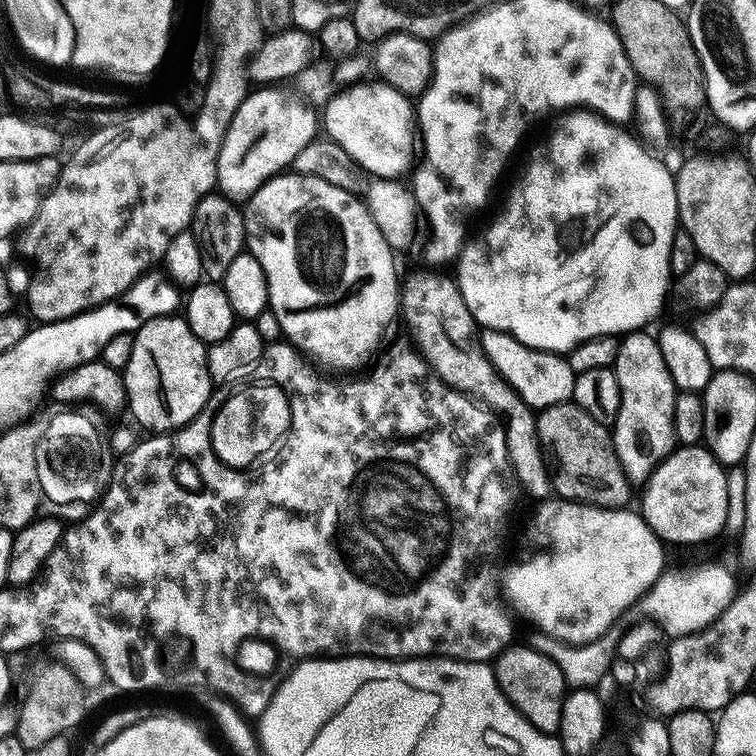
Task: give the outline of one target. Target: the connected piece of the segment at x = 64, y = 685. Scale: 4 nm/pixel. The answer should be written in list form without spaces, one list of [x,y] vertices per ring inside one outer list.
[[[51,659],[46,661],[45,664],[38,665],[33,670],[32,677],[28,680],[28,689],[24,692],[24,701],[18,704],[16,731],[14,734],[26,749],[37,748],[42,746],[42,742],[50,742],[50,738],[58,738],[71,733],[71,728],[78,727],[84,720],[84,696],[86,696],[86,689],[78,682],[78,678],[74,678],[74,674],[70,674],[70,670],[65,664],[61,664],[59,659]]]

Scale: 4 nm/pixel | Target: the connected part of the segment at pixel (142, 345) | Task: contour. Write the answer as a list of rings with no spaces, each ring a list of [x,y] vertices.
[[[176,314],[171,316],[159,316],[153,320],[146,320],[141,328],[134,333],[134,354],[130,354],[130,362],[124,367],[124,369],[122,369],[122,375],[124,378],[124,389],[128,395],[126,401],[127,411],[132,411],[132,416],[137,421],[134,419],[132,420],[135,421],[141,429],[143,429],[142,427],[149,428],[147,431],[152,434],[172,434],[176,432],[177,429],[188,424],[201,410],[203,410],[203,407],[206,406],[207,399],[210,398],[214,389],[212,379],[208,373],[208,349],[206,345],[204,345],[194,333],[192,333],[188,321]]]

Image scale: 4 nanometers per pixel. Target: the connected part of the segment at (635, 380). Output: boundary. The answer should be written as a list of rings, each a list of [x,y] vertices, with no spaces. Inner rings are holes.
[[[637,330],[627,333],[620,340],[620,349],[616,355],[614,371],[620,387],[620,409],[615,424],[611,425],[612,441],[618,454],[618,462],[622,462],[622,470],[633,485],[643,485],[652,472],[677,447],[674,434],[674,402],[677,386],[670,378],[670,370],[666,370],[666,358],[662,358],[659,339],[648,330]]]

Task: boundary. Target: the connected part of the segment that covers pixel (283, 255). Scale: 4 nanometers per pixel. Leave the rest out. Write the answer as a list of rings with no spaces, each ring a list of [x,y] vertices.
[[[292,172],[273,176],[266,181],[253,196],[247,197],[242,208],[246,250],[254,258],[258,258],[258,263],[262,265],[262,274],[266,274],[268,308],[278,318],[278,326],[282,326],[283,339],[313,361],[321,365],[329,364],[332,368],[356,368],[364,363],[367,365],[373,359],[372,351],[379,346],[380,339],[387,334],[388,327],[392,324],[392,319],[395,316],[397,319],[402,308],[402,280],[401,277],[396,277],[396,260],[392,257],[395,256],[394,249],[388,245],[386,238],[382,238],[382,230],[378,230],[378,222],[374,222],[374,218],[368,213],[367,203],[361,197],[359,200],[356,195],[355,191],[347,192],[338,186],[330,186],[330,182],[322,182],[322,178]]]

